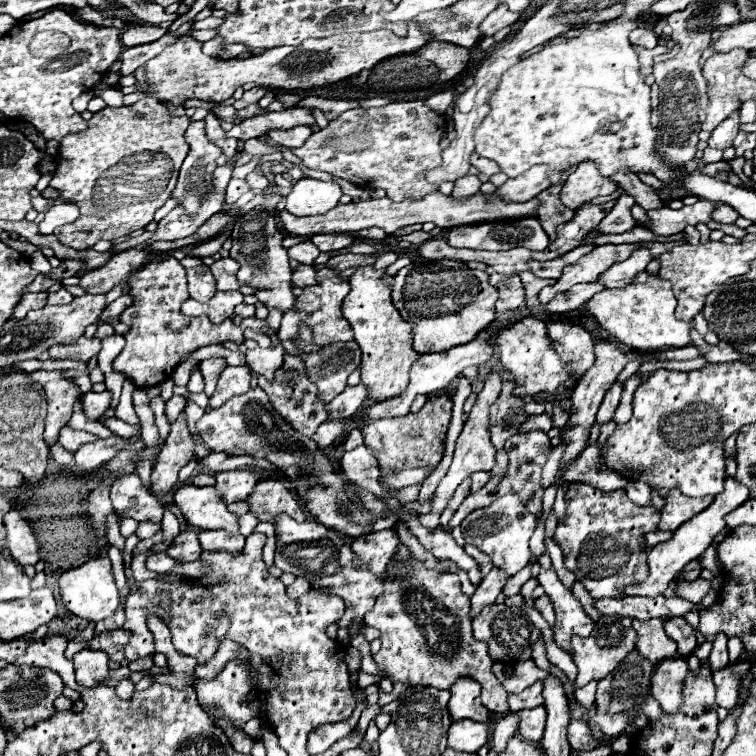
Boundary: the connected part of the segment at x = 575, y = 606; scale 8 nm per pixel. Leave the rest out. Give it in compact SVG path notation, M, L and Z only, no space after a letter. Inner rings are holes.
M540 570L538 582L544 586L546 594L550 596L556 612L556 622L552 626L554 630L554 642L568 652L568 644L572 636L590 636L594 622L590 616L584 612L580 602L574 598L574 594L564 588L564 584L558 580L556 572L550 570Z

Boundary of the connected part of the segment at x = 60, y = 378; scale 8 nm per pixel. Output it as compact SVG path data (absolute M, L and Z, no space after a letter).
M32 372L30 374L34 382L38 382L46 396L48 396L48 416L46 416L46 432L44 432L44 440L46 444L54 444L58 442L58 432L62 426L68 424L70 416L72 416L72 406L74 400L82 396L80 388L76 384L72 384L70 380L64 378L64 372Z

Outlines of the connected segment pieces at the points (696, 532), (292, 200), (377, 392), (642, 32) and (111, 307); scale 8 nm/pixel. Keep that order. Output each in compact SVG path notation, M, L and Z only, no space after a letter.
M726 478L726 482L724 482L724 492L718 494L718 496L714 498L714 502L712 502L706 510L702 510L700 514L692 516L688 522L684 522L684 524L674 532L674 536L672 536L670 540L666 540L666 542L654 546L654 548L648 552L648 578L646 578L644 582L628 584L628 586L624 588L624 592L620 594L620 598L624 598L624 596L650 596L650 598L652 598L652 596L660 596L660 594L666 590L666 586L682 572L682 568L684 568L690 560L696 560L696 558L700 558L700 556L704 554L704 550L712 544L714 536L726 526L726 524L724 524L724 516L726 516L728 512L736 510L738 506L742 506L746 500L748 500L748 488L742 486L742 484L736 484L734 478Z
M302 178L294 184L292 192L286 196L286 210L294 216L314 216L326 214L340 202L342 190L336 182Z
M364 266L358 268L354 276L350 276L350 294L344 298L342 304L342 314L344 318L350 322L352 330L354 330L354 340L362 350L362 364L360 364L360 382L368 388L368 396L372 400L388 400L392 396L398 396L400 392L404 392L404 388L408 386L408 372L410 366L416 362L416 358L420 354L414 352L412 348L412 338L406 338L406 322L400 322L400 314L392 304L390 298L390 288L384 284L382 280L384 270L374 270L372 266Z
M636 28L632 34L630 34L630 44L636 44L636 46L644 46L644 48L654 48L658 44L658 36L654 30L650 28Z
M124 292L118 300L110 302L110 304L104 308L104 312L100 314L100 322L106 322L108 318L118 318L130 304L132 304L132 296L128 296L128 292Z

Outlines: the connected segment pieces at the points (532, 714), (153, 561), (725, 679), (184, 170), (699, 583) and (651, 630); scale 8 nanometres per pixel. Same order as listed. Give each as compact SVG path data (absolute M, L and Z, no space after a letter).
M544 706L522 710L520 712L518 732L520 732L520 736L524 736L524 740L540 742L542 732L544 732L544 724L546 724L546 710L544 710Z
M156 552L156 554L150 554L150 556L146 558L146 566L148 566L148 570L152 570L152 572L164 574L164 572L170 572L170 570L178 568L180 562L172 560L166 552Z
M744 662L716 670L712 676L714 684L716 684L716 702L718 702L718 706L722 706L726 710L734 708L734 704L736 704L736 698L738 698L738 678L736 676L744 674L742 666L744 666Z
M192 120L184 136L190 144L190 152L180 168L172 198L176 198L188 214L196 214L202 198L212 190L212 172L222 150L206 138L204 120Z
M676 578L678 586L676 586L676 596L692 602L692 604L698 604L710 590L710 582L704 580L704 578L698 578L694 582L688 582L684 578Z
M652 618L644 622L634 620L634 628L638 632L636 648L652 664L658 664L664 658L676 656L676 642L664 632L664 622L666 618Z

